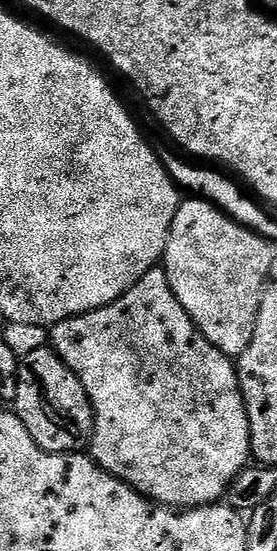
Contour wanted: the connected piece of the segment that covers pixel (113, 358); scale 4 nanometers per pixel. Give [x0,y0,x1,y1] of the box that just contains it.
[51,267,250,510]

